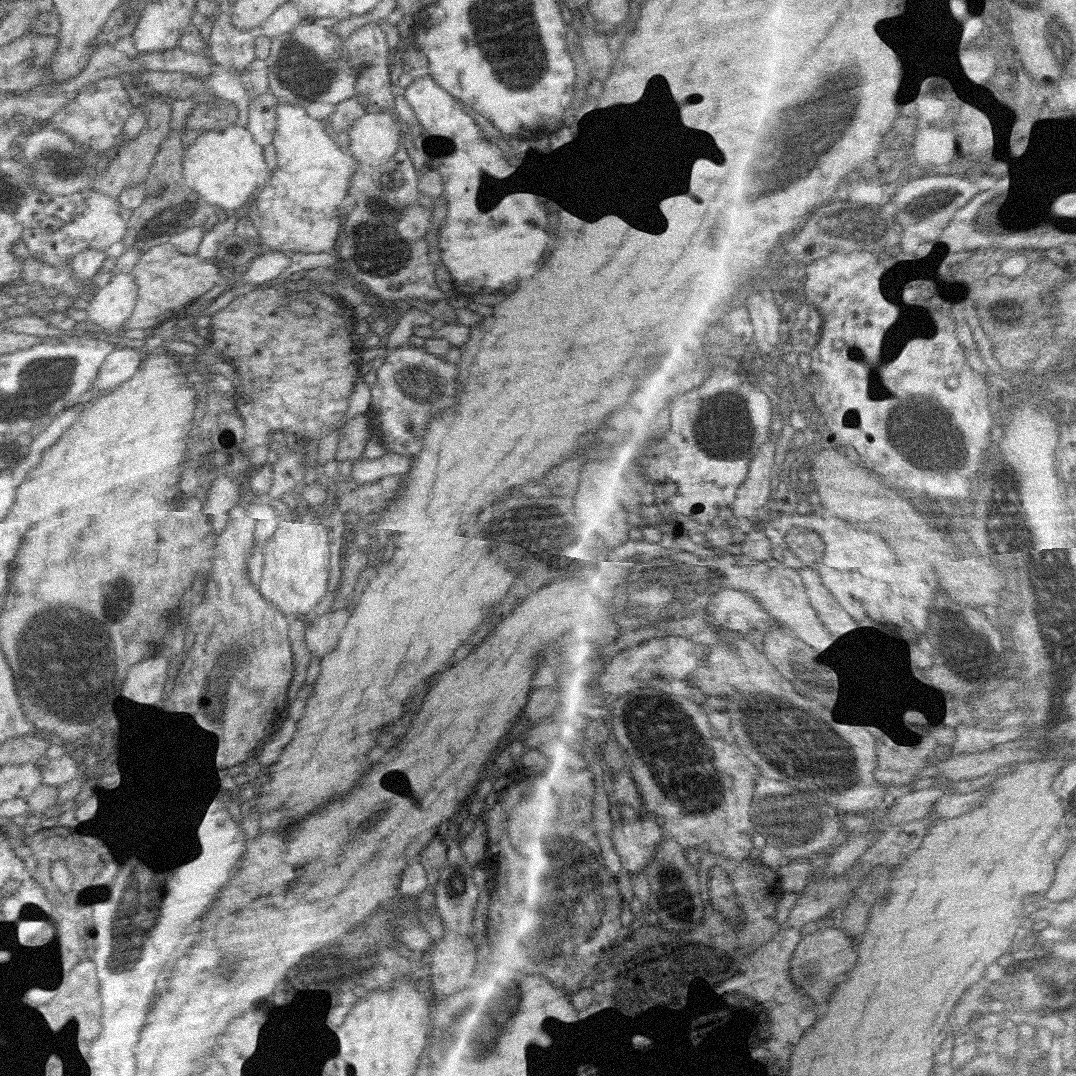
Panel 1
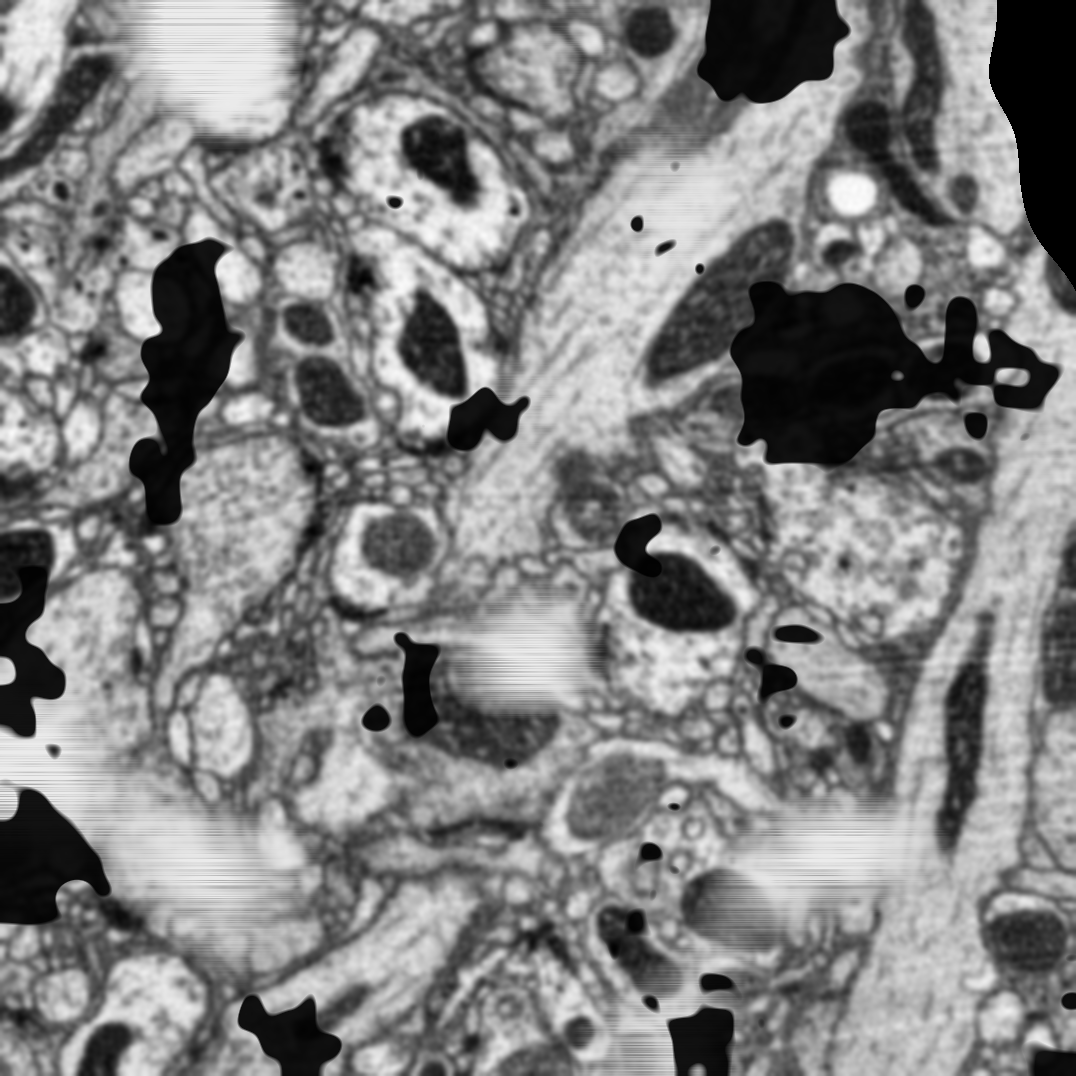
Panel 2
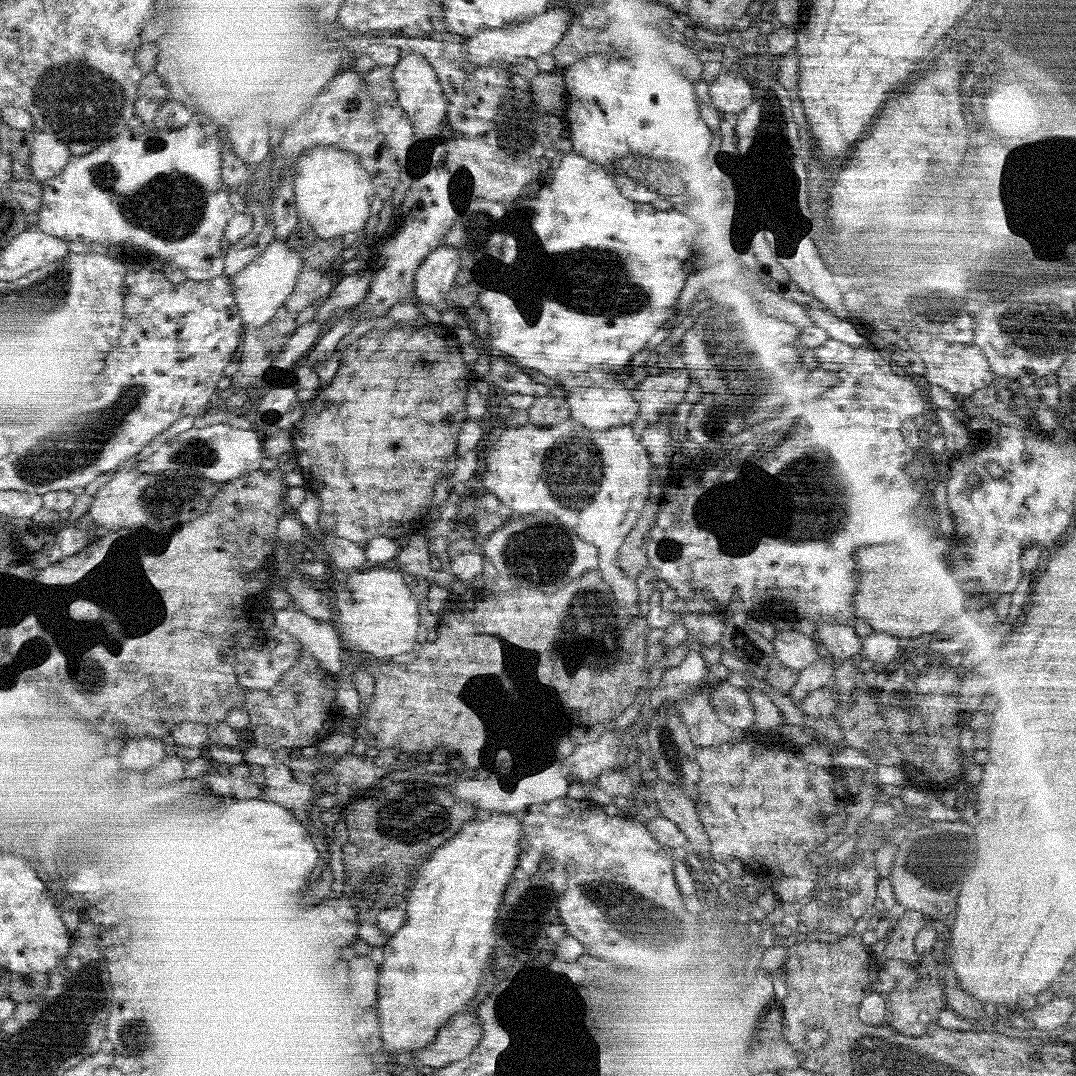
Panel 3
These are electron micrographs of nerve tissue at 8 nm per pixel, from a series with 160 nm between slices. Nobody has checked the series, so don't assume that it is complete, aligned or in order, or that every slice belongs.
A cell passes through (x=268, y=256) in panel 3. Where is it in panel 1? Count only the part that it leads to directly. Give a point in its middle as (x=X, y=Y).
(x=112, y=304)

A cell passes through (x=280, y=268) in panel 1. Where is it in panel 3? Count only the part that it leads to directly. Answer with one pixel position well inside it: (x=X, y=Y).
(x=435, y=276)

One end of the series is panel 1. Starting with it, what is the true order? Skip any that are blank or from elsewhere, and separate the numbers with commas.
1, 2, 3

